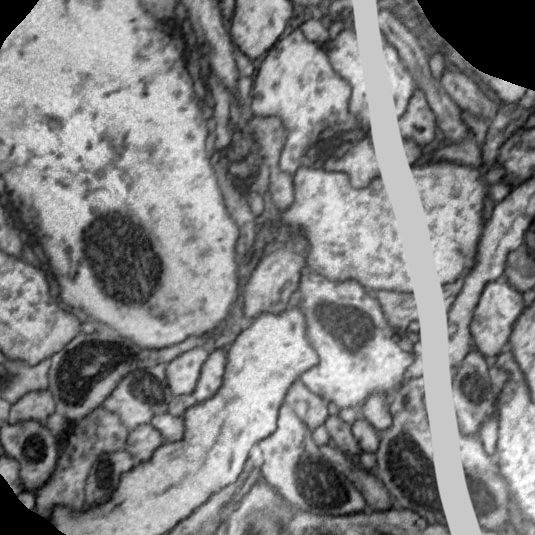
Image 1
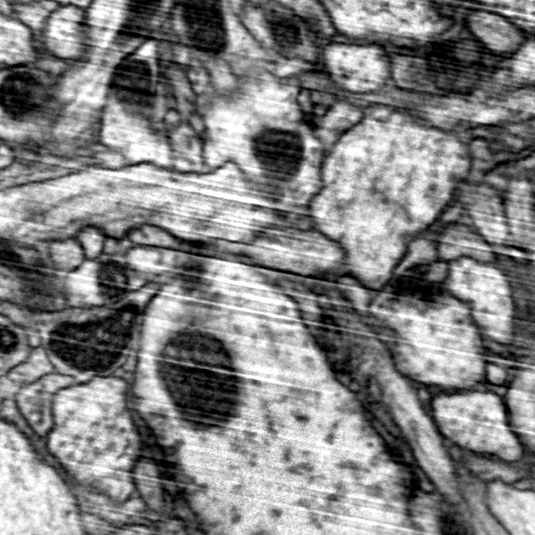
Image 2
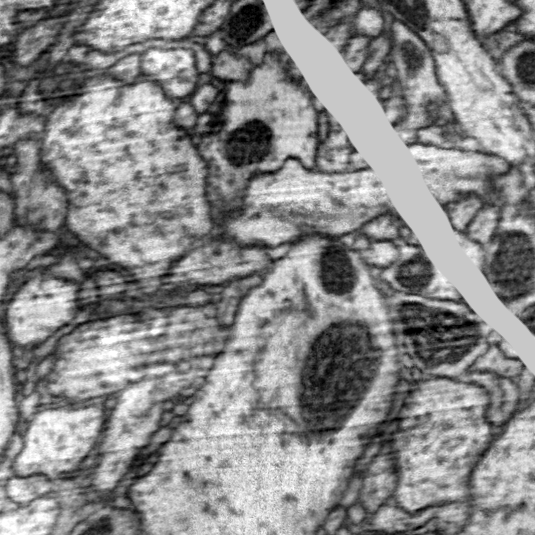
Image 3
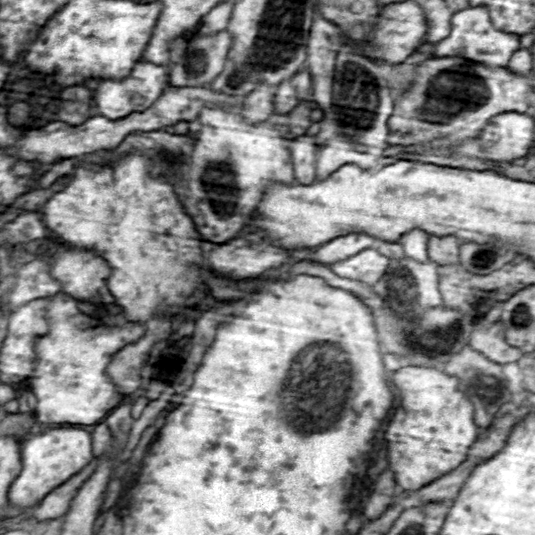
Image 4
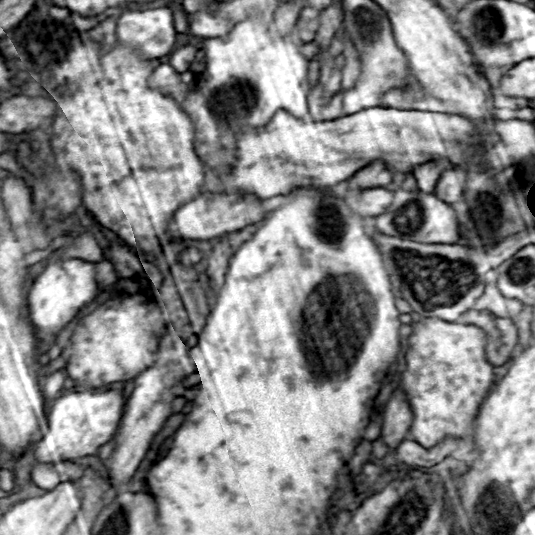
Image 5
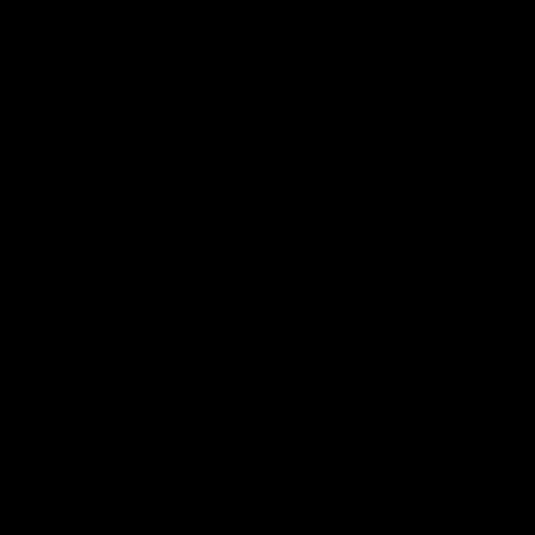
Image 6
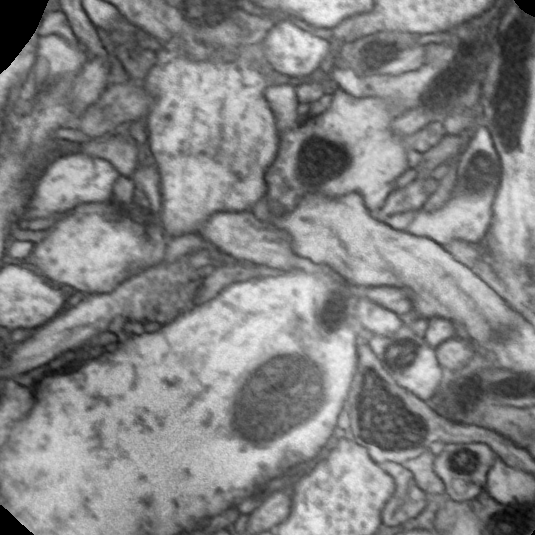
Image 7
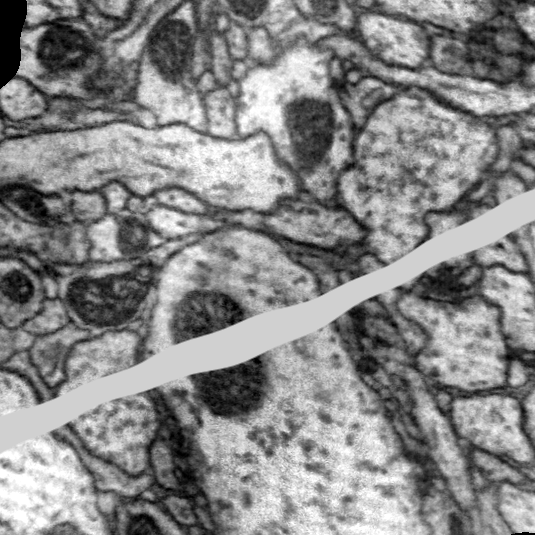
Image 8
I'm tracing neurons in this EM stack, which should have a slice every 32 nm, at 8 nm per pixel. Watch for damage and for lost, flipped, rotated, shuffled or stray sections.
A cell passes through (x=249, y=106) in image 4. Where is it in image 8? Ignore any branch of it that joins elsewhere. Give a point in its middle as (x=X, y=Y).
(x=260, y=48)

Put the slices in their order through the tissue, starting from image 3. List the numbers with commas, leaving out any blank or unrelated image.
3, 5, 7, 2, 8, 1, 4

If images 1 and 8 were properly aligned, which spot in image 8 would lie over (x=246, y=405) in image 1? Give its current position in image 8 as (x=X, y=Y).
(x=183, y=160)

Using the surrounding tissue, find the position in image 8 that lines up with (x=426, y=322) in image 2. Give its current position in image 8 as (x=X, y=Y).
(x=452, y=324)

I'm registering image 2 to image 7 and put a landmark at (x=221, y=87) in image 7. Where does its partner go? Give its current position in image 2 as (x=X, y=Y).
(x=401, y=135)

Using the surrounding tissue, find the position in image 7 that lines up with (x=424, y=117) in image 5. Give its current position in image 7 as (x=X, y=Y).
(x=471, y=280)

